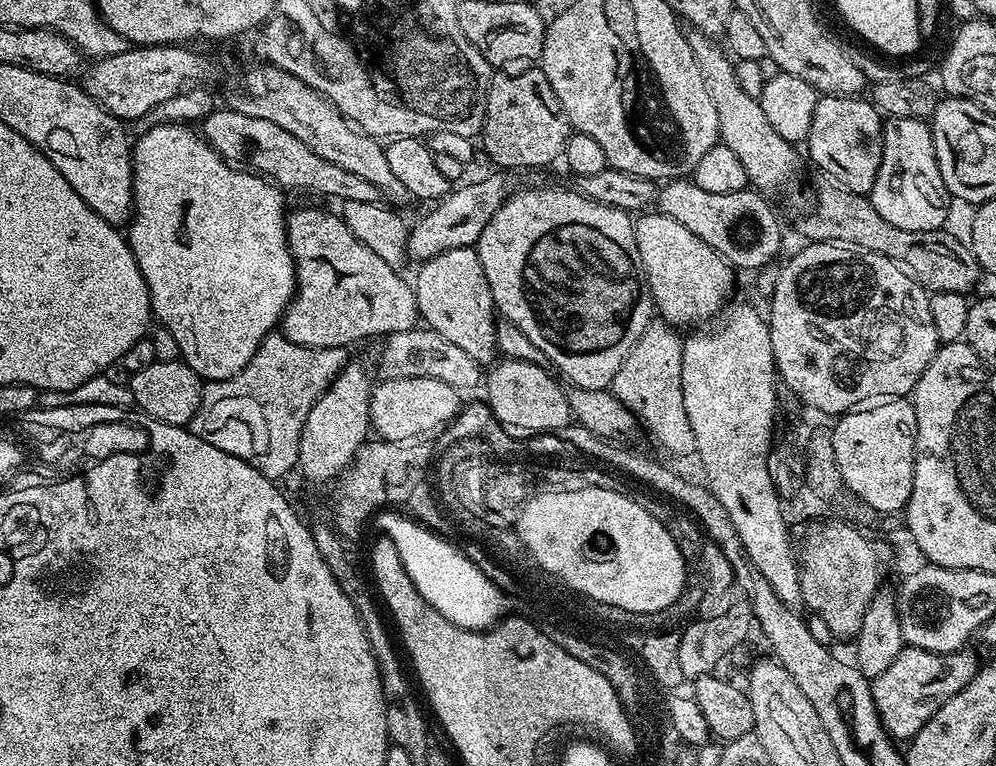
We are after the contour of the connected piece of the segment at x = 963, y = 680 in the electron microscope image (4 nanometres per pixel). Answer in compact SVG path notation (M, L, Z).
M905 646L890 666L872 684L872 697L884 724L884 730L897 742L911 741L922 726L958 690L962 690L978 671L976 656L969 650L931 652L925 648Z

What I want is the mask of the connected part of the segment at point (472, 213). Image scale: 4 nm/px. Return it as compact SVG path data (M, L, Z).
M492 170L489 176L481 180L472 180L469 184L461 183L461 188L453 187L443 200L439 201L417 224L408 229L408 254L416 262L423 262L442 254L446 250L471 248L480 241L482 230L494 218L494 214L509 195L508 180L503 171Z

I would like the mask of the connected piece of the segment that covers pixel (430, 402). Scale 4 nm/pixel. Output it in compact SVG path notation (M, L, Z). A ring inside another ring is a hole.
M438 378L381 379L379 383L372 388L368 405L371 431L381 440L416 440L423 432L443 429L462 407L461 393Z

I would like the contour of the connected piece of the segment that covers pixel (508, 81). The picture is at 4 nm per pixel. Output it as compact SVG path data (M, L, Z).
M528 66L525 72L516 72L511 76L508 70L500 70L488 83L486 98L486 114L482 129L484 152L493 160L500 170L508 168L544 168L547 164L559 161L564 155L564 147L570 135L570 125L566 118L566 110L562 110L562 102L558 102L558 94L550 86L546 74L539 67Z

